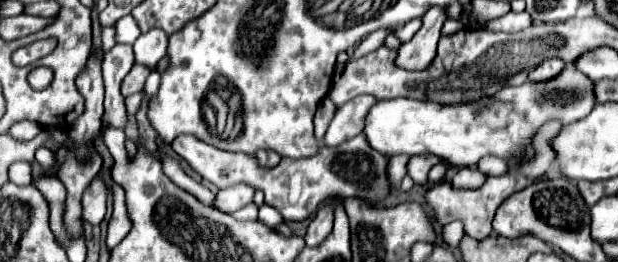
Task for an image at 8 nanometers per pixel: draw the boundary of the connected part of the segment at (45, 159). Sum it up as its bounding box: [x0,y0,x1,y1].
[35,148,57,174]

